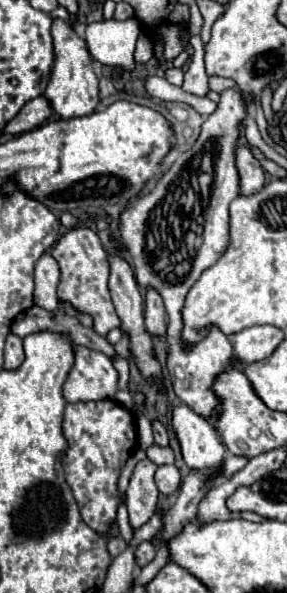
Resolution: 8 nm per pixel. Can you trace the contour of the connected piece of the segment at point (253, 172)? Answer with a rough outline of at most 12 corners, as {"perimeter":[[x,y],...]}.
{"perimeter":[[245,146],[237,150],[243,196],[265,186],[265,170]]}

